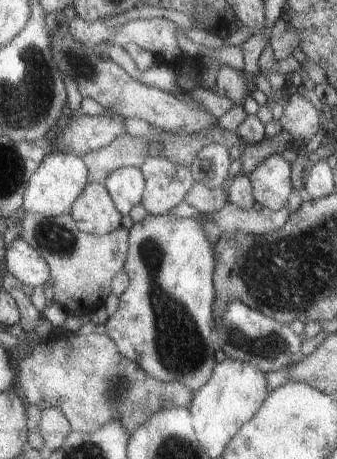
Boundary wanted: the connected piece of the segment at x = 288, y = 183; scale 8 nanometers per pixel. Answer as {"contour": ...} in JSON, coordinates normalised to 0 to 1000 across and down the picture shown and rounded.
{"contour":[[[825,336],[795,342],[757,366],[742,386],[766,449],[807,458],[852,449],[872,410],[866,368],[869,355]]]}

